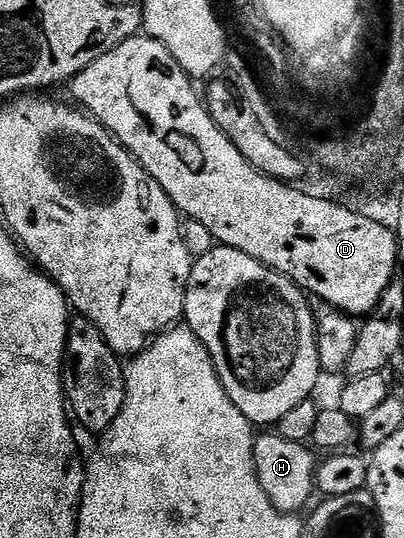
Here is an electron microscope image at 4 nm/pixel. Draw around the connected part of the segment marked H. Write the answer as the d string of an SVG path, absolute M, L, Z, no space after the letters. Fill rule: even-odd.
M277 431L262 433L265 434L262 437L260 434L253 442L253 462L257 468L259 483L267 499L271 499L271 503L280 513L300 514L300 509L315 497L318 454L308 444L292 442L291 439L281 437Z

